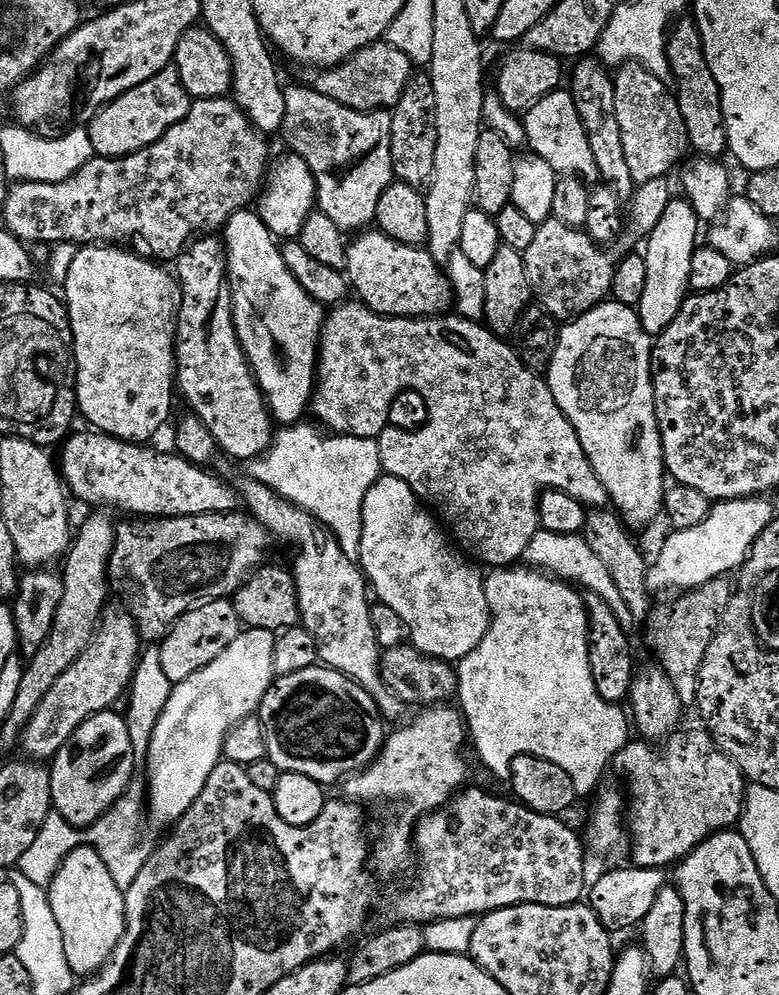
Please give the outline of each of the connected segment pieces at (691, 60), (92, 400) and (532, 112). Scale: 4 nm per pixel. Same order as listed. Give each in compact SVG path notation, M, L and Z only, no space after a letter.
M677 19L671 25L664 46L672 71L674 95L682 110L682 122L688 131L691 151L704 158L720 158L728 152L726 126L722 114L722 94L718 90L718 82L714 82L714 74L710 74L706 50L702 46L695 19L684 19Z
M84 246L79 249L76 253L76 257L74 258L74 263L70 265L70 274L66 274L66 282L62 285L62 299L68 309L68 321L70 322L70 326L72 327L72 351L74 353L74 359L76 362L76 407L78 409L79 415L81 417L84 416L89 420L91 427L95 429L95 431L105 435L112 436L115 440L122 440L130 444L143 444L147 445L149 443L148 440L151 436L156 436L160 432L160 427L163 426L164 423L167 422L168 419L172 416L172 392L174 396L174 381L176 379L176 349L174 347L176 343L176 319L178 318L178 314L180 313L180 285L173 273L171 271L168 272L163 263L150 260L147 256L137 256L135 251L129 250L124 246Z
M557 90L546 94L539 102L523 113L524 136L528 139L531 155L546 158L560 176L576 176L592 186L600 180L598 162L594 162L594 150L590 150L590 138L586 138L586 126L578 118L578 106L574 106L571 91Z

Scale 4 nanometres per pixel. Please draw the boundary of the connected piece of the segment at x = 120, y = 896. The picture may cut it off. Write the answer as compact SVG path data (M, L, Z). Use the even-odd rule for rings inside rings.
M81 847L70 853L46 889L62 932L70 970L77 977L91 977L112 957L124 933L125 889L115 885L110 870L92 847Z

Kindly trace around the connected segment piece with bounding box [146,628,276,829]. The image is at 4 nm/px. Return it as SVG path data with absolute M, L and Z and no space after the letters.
M248 628L241 631L240 636L234 638L234 642L230 642L230 646L226 646L226 650L222 650L222 654L214 658L214 662L210 662L210 666L198 670L198 674L190 674L190 678L186 678L181 684L173 687L169 701L166 702L165 709L162 710L161 717L154 726L146 749L146 755L148 755L146 816L151 823L153 820L158 827L167 829L175 825L176 821L181 820L190 810L190 806L194 806L210 774L222 762L226 734L230 734L230 730L238 726L238 722L253 715L264 700L264 695L270 690L276 676L275 641L276 636L273 633L261 628Z

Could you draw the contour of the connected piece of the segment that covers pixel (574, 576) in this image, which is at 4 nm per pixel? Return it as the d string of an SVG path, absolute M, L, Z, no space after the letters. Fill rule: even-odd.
M537 531L530 546L524 551L523 559L531 567L545 574L551 574L555 579L565 581L587 594L598 594L598 598L602 598L602 602L606 602L606 606L610 606L610 610L614 610L618 622L625 630L633 627L632 615L626 610L626 602L622 602L622 593L618 591L618 586L614 586L614 578L610 578L610 570L606 570L606 566L598 558L598 554L594 554L594 550L590 550L583 535Z

